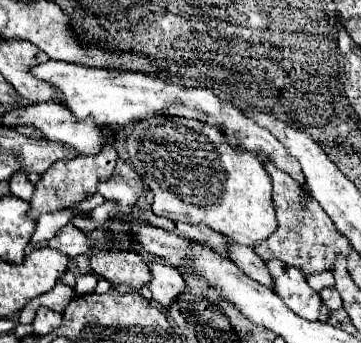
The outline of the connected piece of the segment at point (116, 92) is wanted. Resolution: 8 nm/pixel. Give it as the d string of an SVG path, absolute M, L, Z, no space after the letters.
M46 61L42 65L36 65L32 69L32 73L34 73L34 77L58 87L66 97L64 105L76 117L80 117L80 119L92 117L92 119L100 121L100 125L126 127L130 123L146 121L150 117L158 117L158 115L172 115L172 117L178 115L178 117L198 119L198 121L204 121L212 127L218 127L232 147L240 147L244 151L250 151L260 161L272 161L272 165L276 165L280 171L288 173L308 193L304 175L300 171L300 163L292 155L288 155L286 147L282 143L278 143L270 131L256 125L250 117L246 117L230 101L218 99L210 89L180 87L180 85L164 83L162 79L150 77L144 73L96 69L96 67L84 67L84 65L66 63L66 61Z

